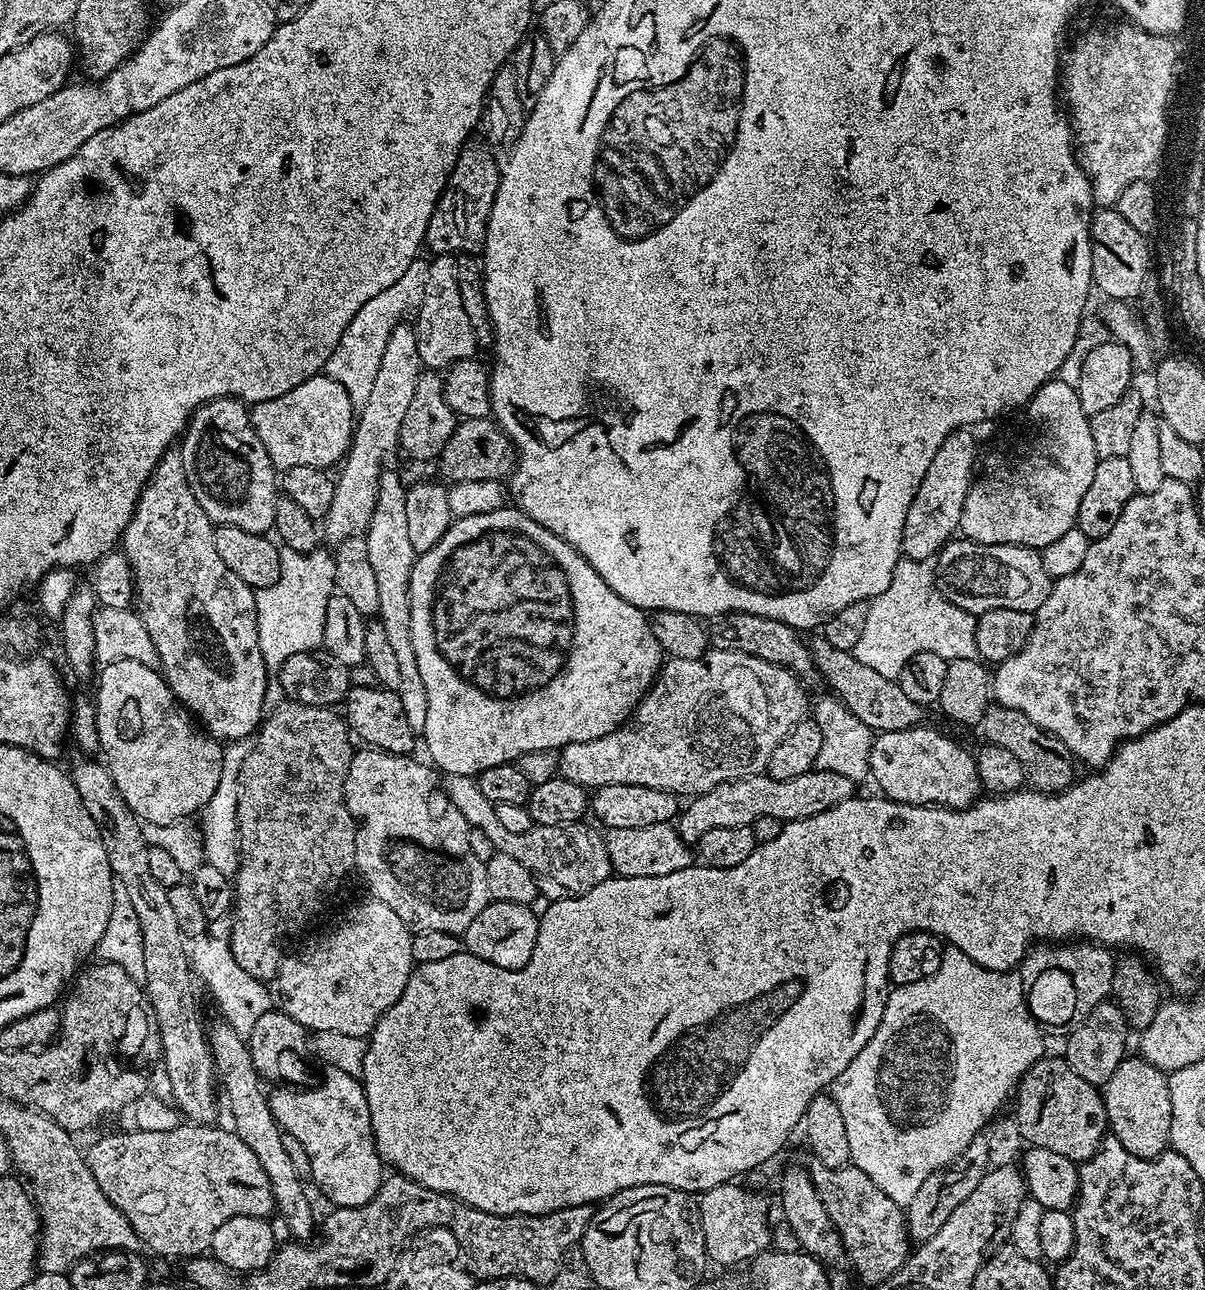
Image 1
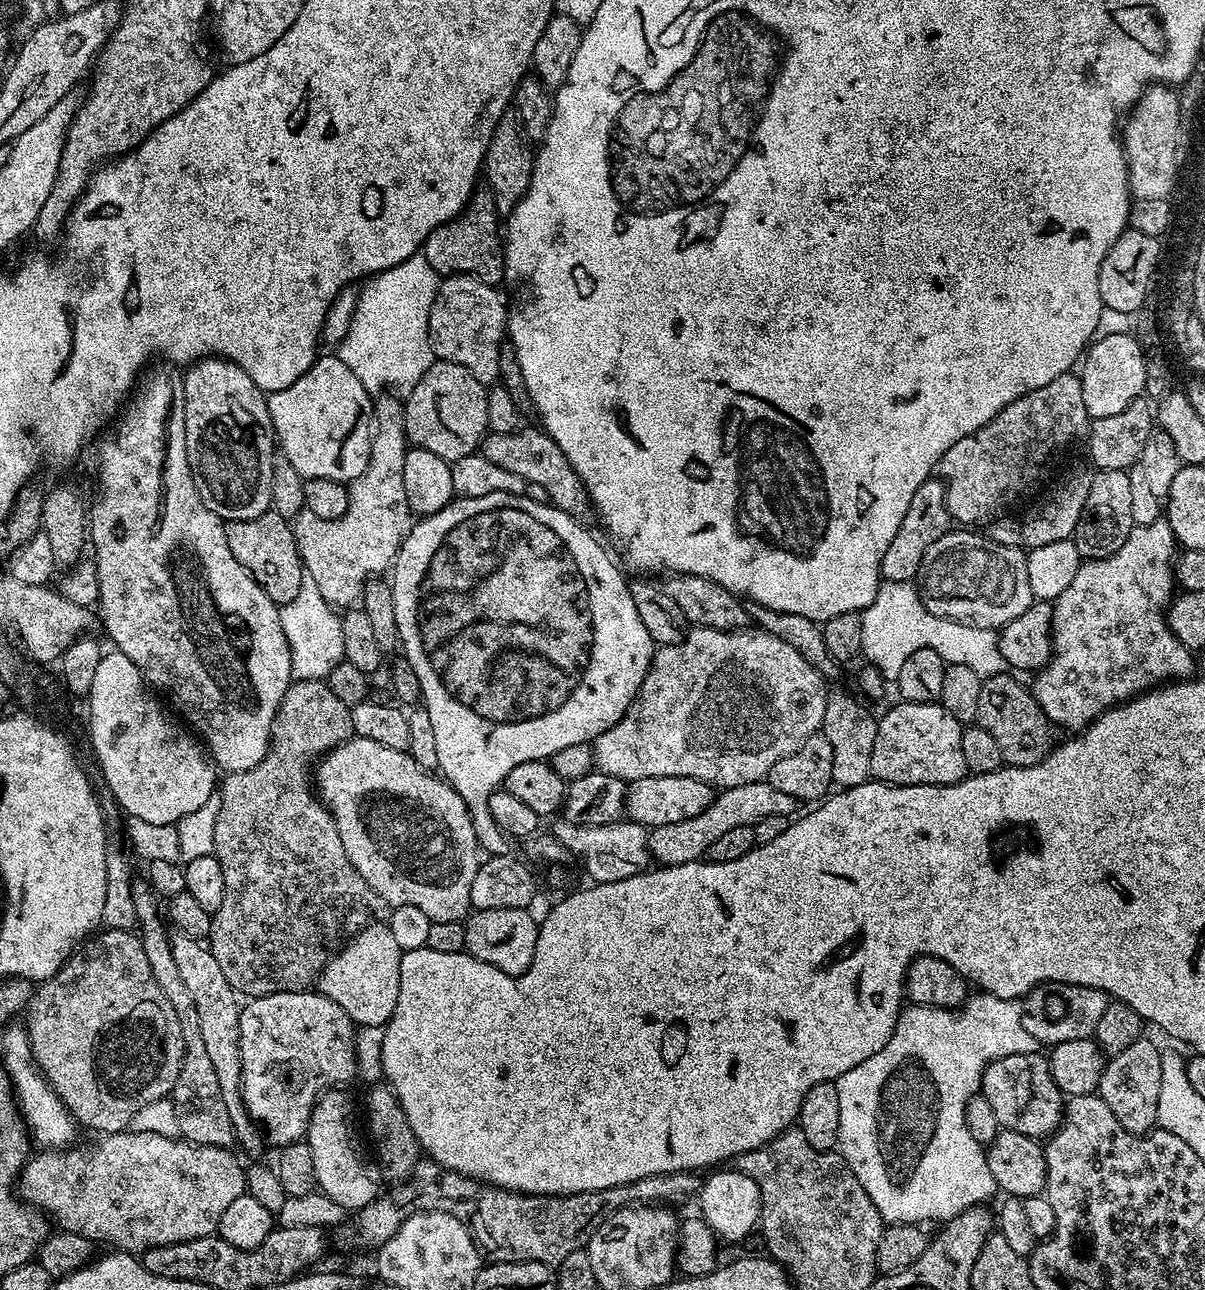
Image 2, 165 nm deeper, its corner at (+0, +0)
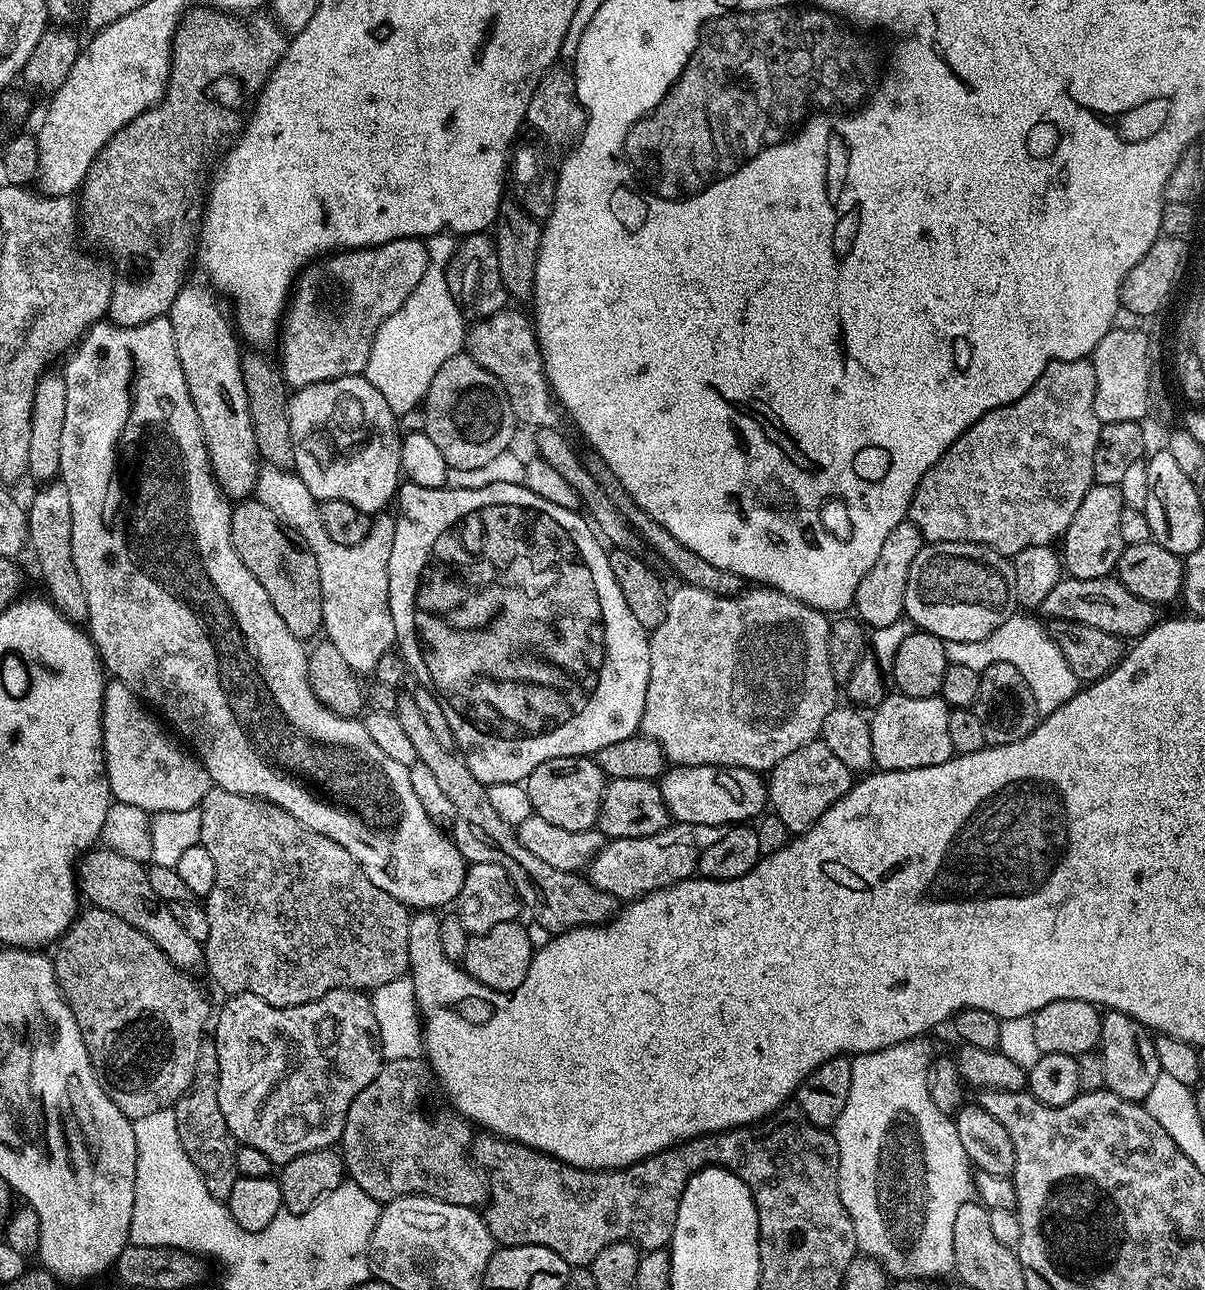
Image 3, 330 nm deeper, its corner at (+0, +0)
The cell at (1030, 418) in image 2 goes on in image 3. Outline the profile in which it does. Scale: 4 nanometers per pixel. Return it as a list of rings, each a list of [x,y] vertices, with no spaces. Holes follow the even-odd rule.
[[[1091,359],[1051,360],[1046,366],[1046,370],[1042,370],[1038,382],[1034,382],[1034,386],[1030,386],[1030,390],[1026,390],[1026,394],[1022,394],[1022,398],[1001,408],[990,410],[990,414],[978,418],[978,422],[974,422],[974,426],[967,428],[946,450],[946,454],[942,454],[942,458],[938,458],[938,462],[934,462],[934,466],[930,466],[930,470],[926,470],[922,482],[918,482],[918,486],[914,490],[914,498],[908,507],[907,519],[923,534],[925,541],[933,544],[938,542],[984,544],[987,548],[993,548],[994,551],[1009,558],[1017,556],[1019,552],[1030,546],[1055,545],[1070,526],[1078,506],[1082,506],[1082,498],[1086,498],[1086,494],[1094,483],[1092,478],[1094,474],[1094,446],[1098,446],[1098,434],[1101,426],[1098,414],[1094,414],[1095,389],[1096,379]]]

